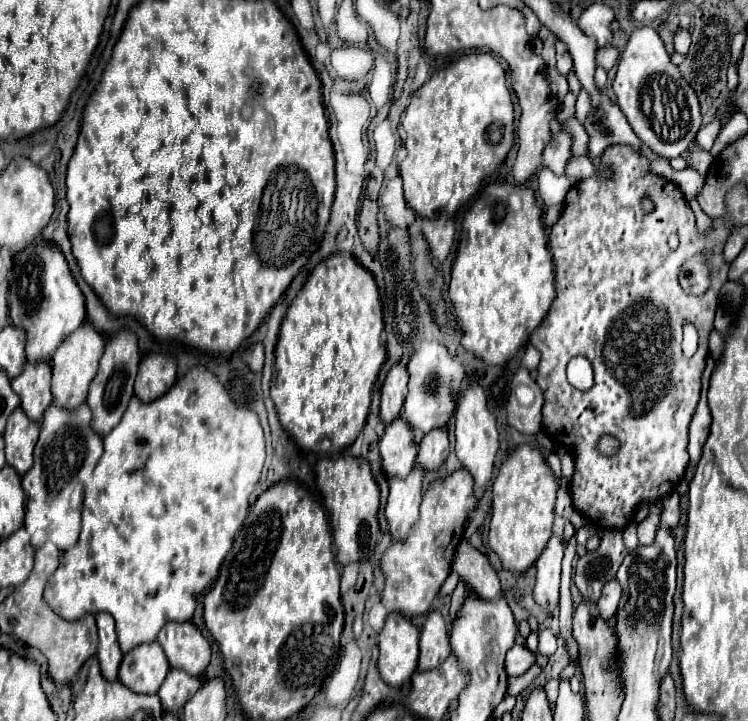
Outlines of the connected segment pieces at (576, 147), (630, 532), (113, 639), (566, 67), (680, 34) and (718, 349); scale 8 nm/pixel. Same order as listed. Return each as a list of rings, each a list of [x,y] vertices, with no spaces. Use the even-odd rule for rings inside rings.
[[[571,115],[571,119],[565,121],[565,127],[567,127],[567,131],[571,131],[571,141],[573,141],[571,153],[573,153],[573,155],[585,155],[585,153],[587,153],[589,135],[585,133],[583,125],[577,121],[575,115]]]
[[[631,519],[631,523],[627,523],[627,527],[625,527],[625,543],[629,545],[631,551],[639,545],[639,541],[637,541],[637,521],[635,519]]]
[[[97,613],[97,631],[99,631],[99,663],[101,663],[101,671],[105,679],[119,679],[119,665],[123,659],[123,653],[119,649],[119,641],[115,635],[115,623],[111,619],[111,615],[107,613]]]
[[[557,39],[555,47],[557,47],[557,71],[561,75],[567,75],[573,69],[573,59],[571,59],[571,55],[569,55],[569,51],[567,51],[567,47],[565,47],[563,41]]]
[[[677,29],[675,31],[675,51],[681,53],[681,55],[687,55],[689,51],[689,45],[691,45],[691,33],[687,29]]]
[[[713,331],[713,333],[711,333],[711,337],[709,337],[709,347],[711,347],[711,357],[713,357],[715,361],[719,361],[721,355],[723,355],[723,347],[725,347],[725,339],[723,339],[723,335],[719,335],[719,331]]]

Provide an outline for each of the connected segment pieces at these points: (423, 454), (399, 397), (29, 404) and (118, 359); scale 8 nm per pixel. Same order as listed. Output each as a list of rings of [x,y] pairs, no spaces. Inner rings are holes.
[[[433,429],[429,431],[421,445],[419,445],[419,455],[417,455],[417,465],[423,467],[423,471],[437,471],[443,461],[449,455],[449,439],[445,429]]]
[[[397,363],[381,389],[381,419],[385,425],[393,423],[403,409],[405,397],[407,397],[407,369],[403,363]]]
[[[27,363],[23,373],[11,381],[11,387],[21,397],[21,409],[31,421],[39,421],[51,405],[51,367],[47,363]]]
[[[121,331],[119,335],[107,339],[105,353],[99,363],[99,371],[95,379],[91,381],[89,397],[87,397],[87,405],[91,405],[89,409],[93,411],[95,433],[107,435],[107,431],[111,431],[115,423],[119,423],[123,411],[127,409],[129,399],[133,397],[133,383],[135,383],[139,359],[141,357],[139,357],[139,347],[137,347],[137,337],[131,331]]]

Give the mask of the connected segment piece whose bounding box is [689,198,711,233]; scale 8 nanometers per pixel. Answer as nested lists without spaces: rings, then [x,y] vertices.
[[[693,198],[689,203],[695,214],[697,230],[700,233],[707,231],[711,226],[710,217],[702,211],[696,198]]]

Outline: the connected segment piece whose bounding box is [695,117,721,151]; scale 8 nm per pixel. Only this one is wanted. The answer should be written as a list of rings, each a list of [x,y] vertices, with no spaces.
[[[715,117],[711,123],[707,123],[707,125],[699,131],[699,135],[697,135],[697,139],[695,139],[695,147],[701,147],[701,149],[709,151],[711,145],[713,145],[713,141],[715,141],[715,135],[719,133],[719,129],[721,129],[721,119]]]

